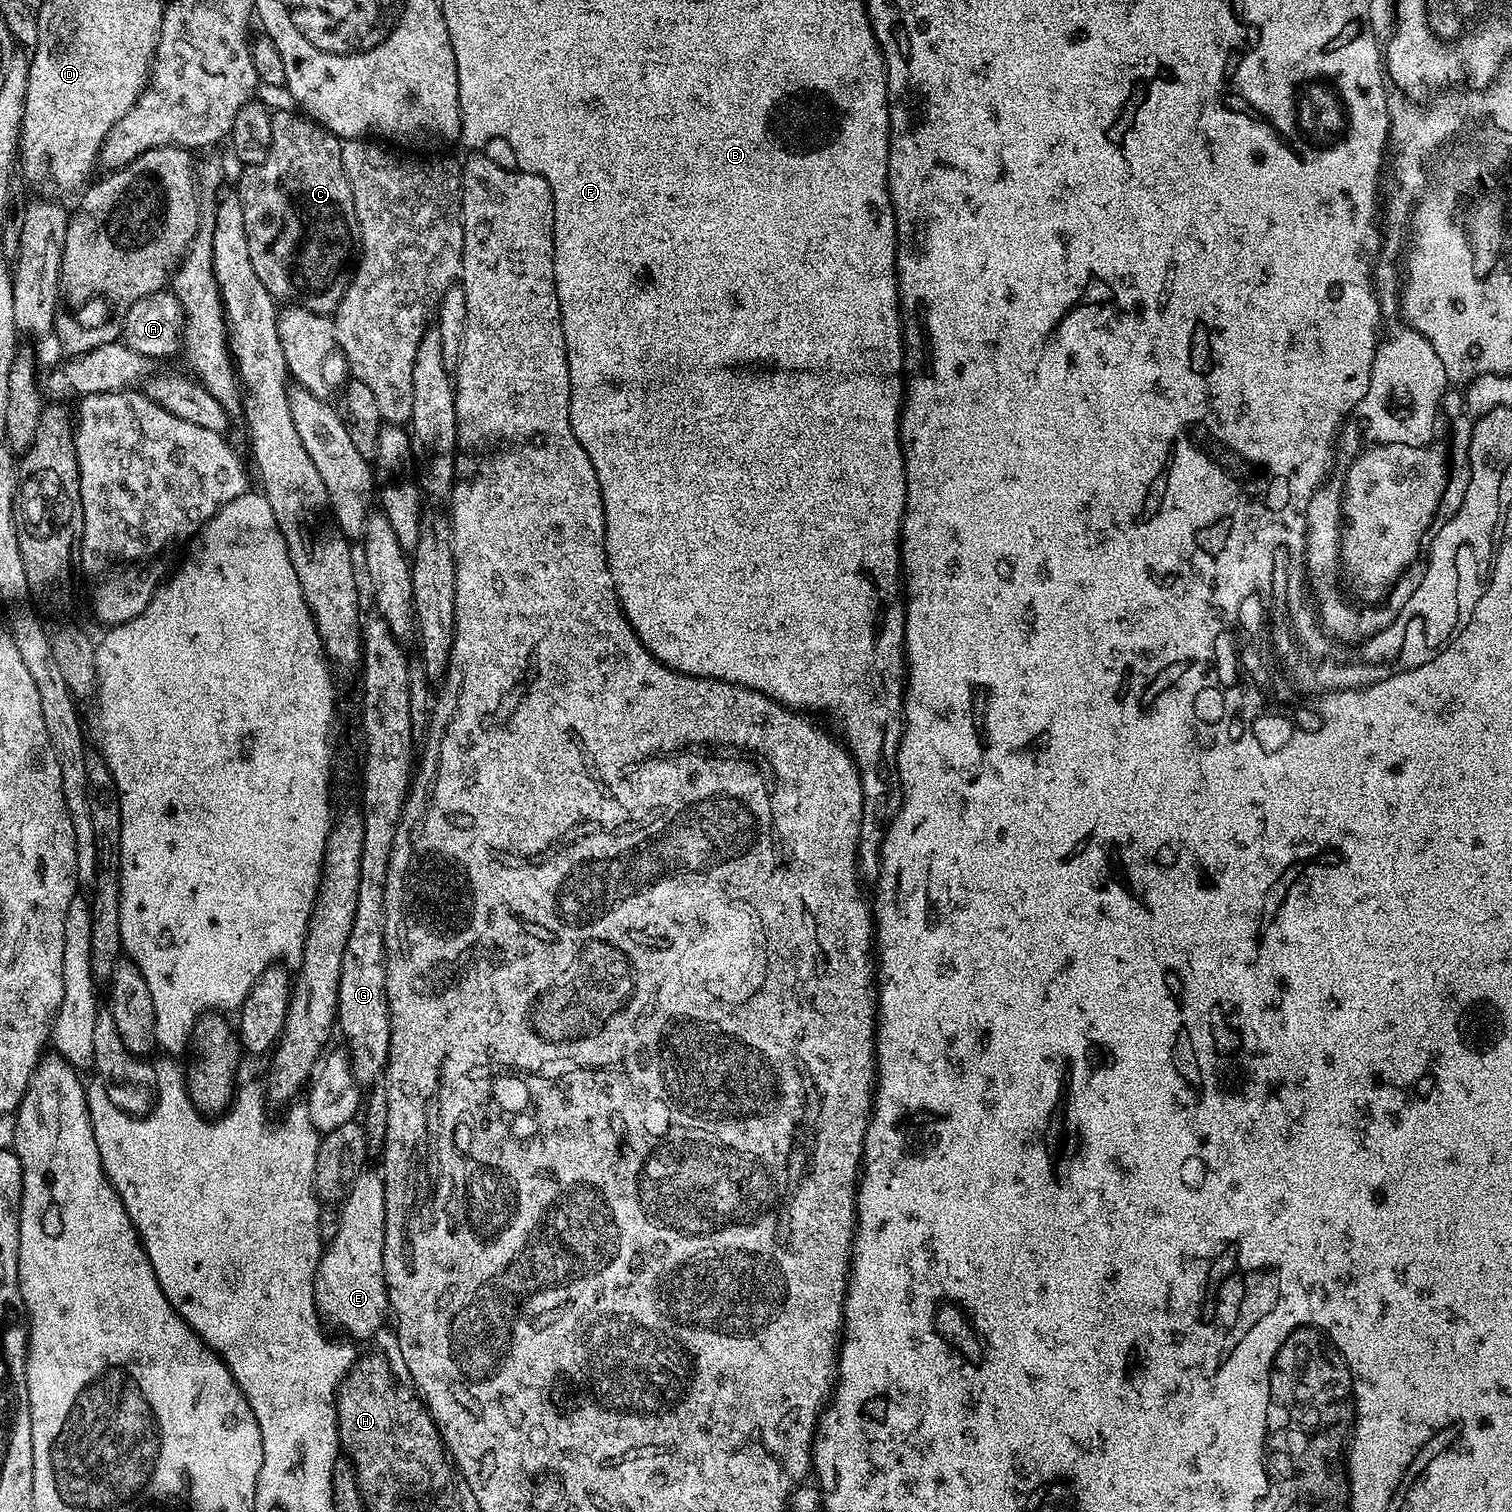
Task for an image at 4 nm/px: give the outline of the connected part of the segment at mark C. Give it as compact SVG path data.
M299 111L272 116L272 148L261 164L250 164L240 176L238 195L245 219L250 260L262 285L277 302L287 302L306 311L335 313L358 260L358 229L354 197L342 168L341 137Z

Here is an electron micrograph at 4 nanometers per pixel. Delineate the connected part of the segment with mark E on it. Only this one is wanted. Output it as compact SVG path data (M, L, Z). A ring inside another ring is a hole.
M379 1171L361 1172L338 1211L338 1234L334 1242L323 1249L316 1271L316 1307L329 1325L332 1323L345 1332L345 1337L353 1336L348 1337L353 1341L371 1341L385 1327L384 1319L390 1316L388 1287L384 1277L386 1190L383 1175Z

